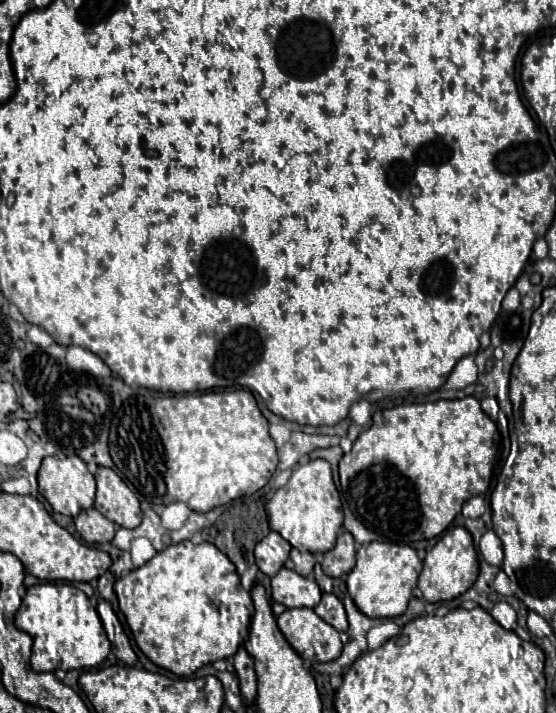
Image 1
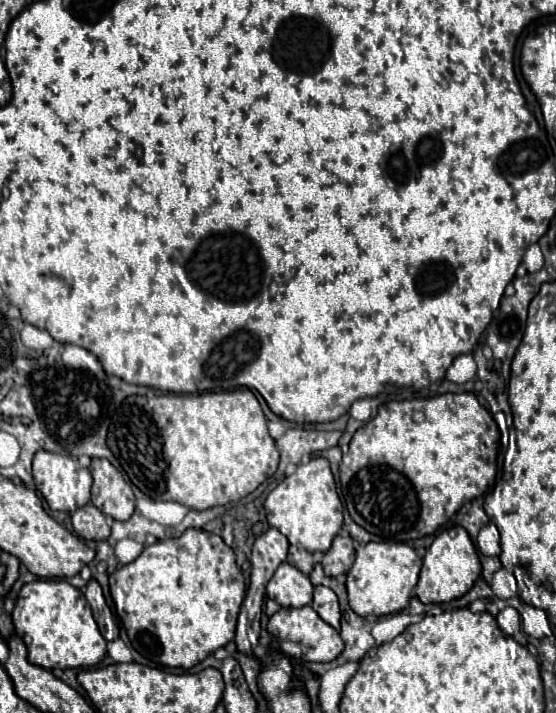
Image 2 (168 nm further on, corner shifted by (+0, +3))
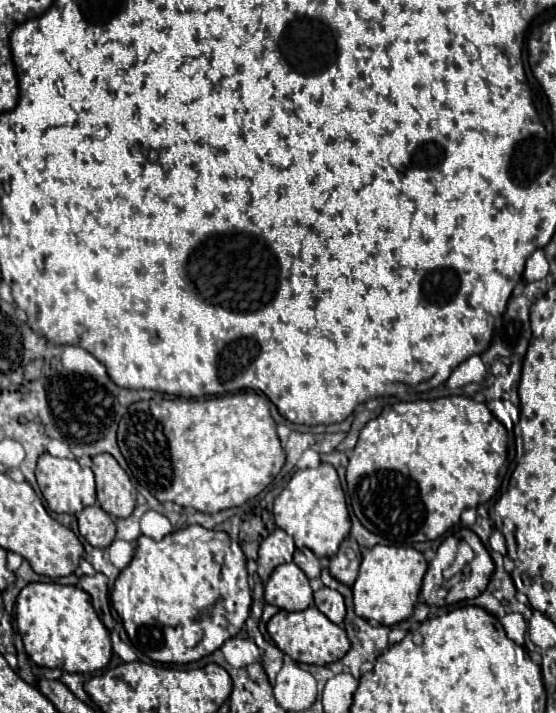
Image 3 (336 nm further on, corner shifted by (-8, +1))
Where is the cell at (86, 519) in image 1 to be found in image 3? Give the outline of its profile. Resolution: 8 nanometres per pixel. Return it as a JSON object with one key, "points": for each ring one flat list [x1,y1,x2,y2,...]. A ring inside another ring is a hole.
{"points":[[98,503,84,507,84,511,78,517,78,529,80,529,80,535,92,547,100,547,100,549,108,547,116,535,114,519]]}

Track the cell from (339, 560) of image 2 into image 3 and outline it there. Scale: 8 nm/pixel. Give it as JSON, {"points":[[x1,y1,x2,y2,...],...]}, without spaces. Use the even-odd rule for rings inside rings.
{"points":[[348,537,342,541,338,553,330,559,330,575,336,581,352,587,354,579,358,577,360,561,362,561,362,555,360,555,358,543,352,537]]}

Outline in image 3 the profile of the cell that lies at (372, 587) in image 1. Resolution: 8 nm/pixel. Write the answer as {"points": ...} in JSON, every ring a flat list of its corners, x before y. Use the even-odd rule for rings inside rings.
{"points":[[376,545,368,551,360,565,360,575,352,587,354,609,362,619,376,621,380,625,398,625,412,615,414,603,418,601,422,577,428,569,426,559,412,547]]}

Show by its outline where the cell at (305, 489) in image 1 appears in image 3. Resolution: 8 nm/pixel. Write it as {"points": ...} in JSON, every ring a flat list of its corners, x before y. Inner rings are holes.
{"points":[[320,463,316,469,298,469,274,501,274,521,294,539,298,549,308,548,316,557,334,557,351,529,336,469,328,463]]}

